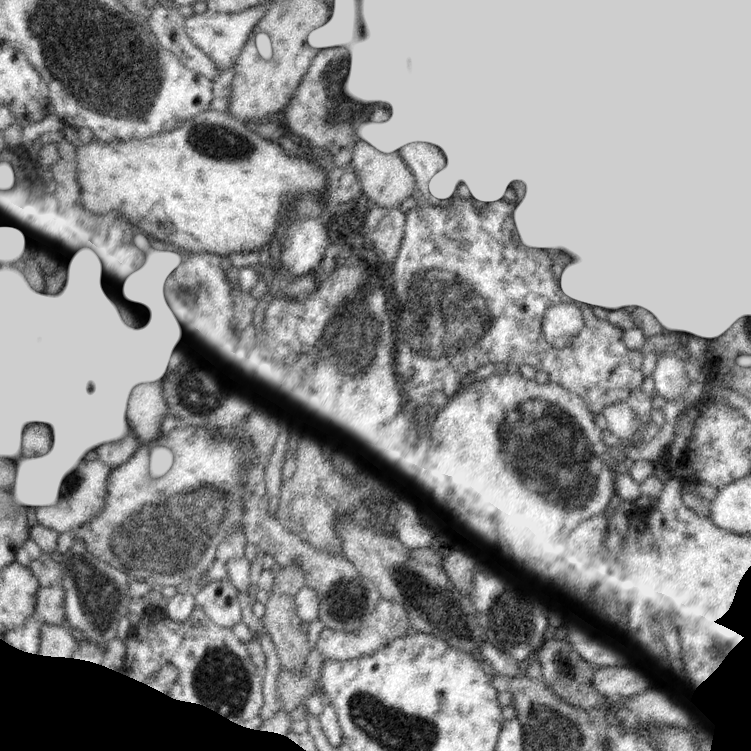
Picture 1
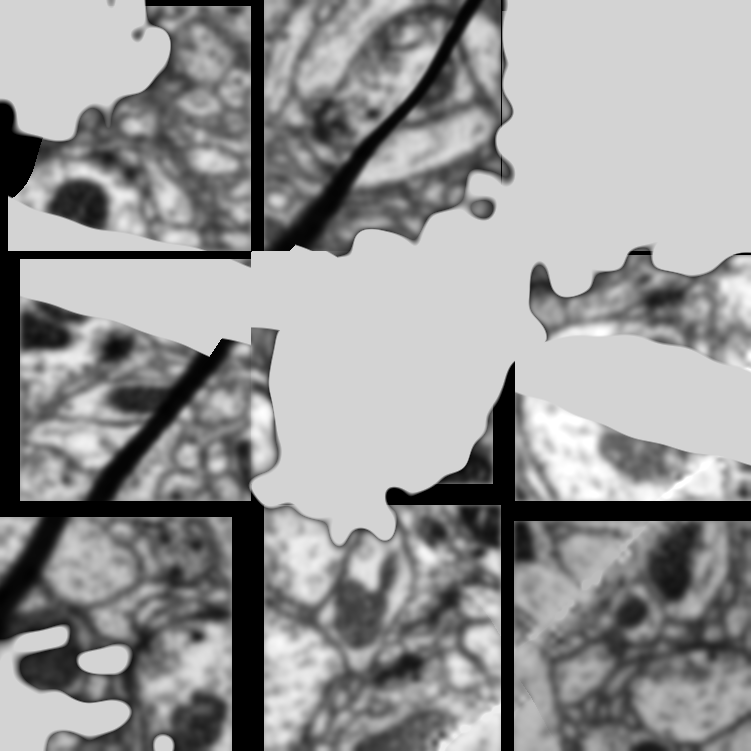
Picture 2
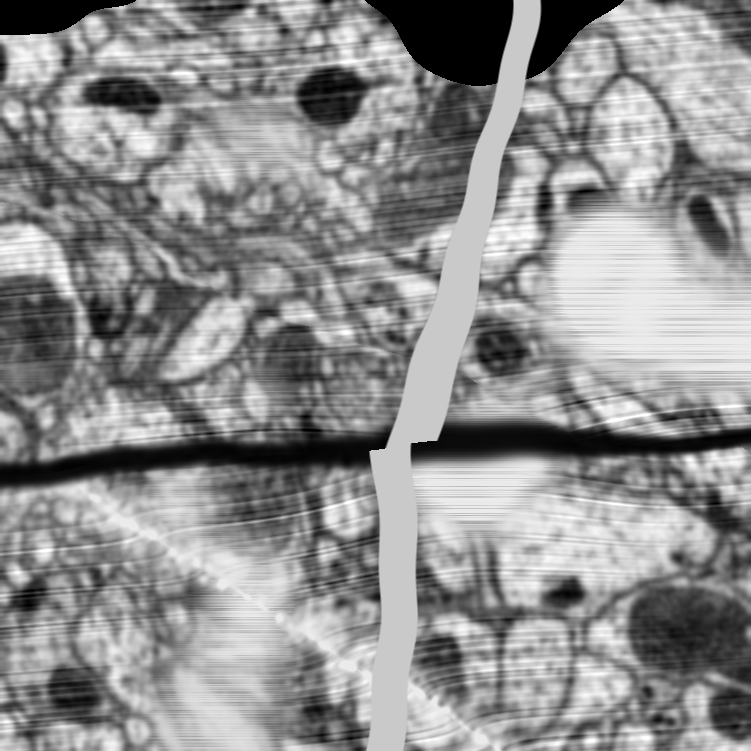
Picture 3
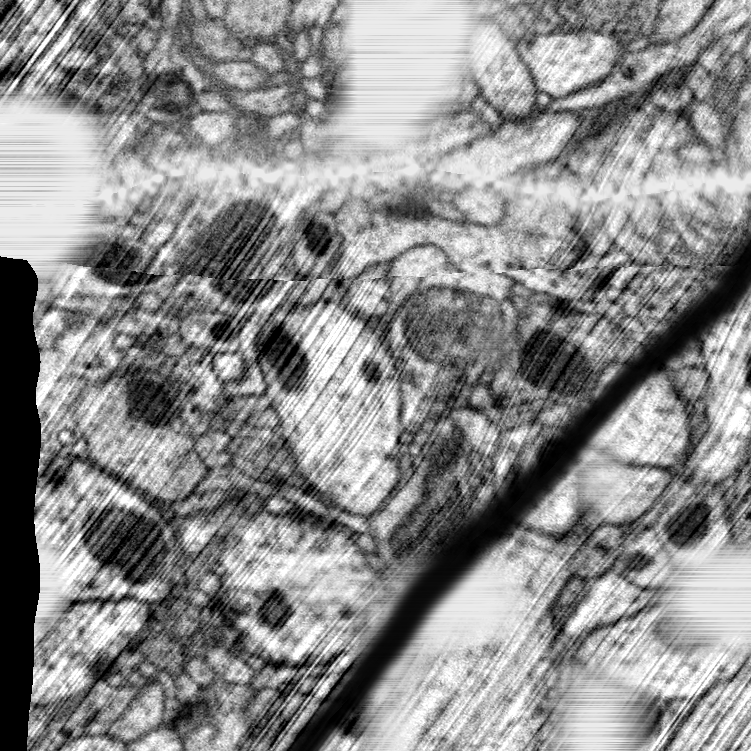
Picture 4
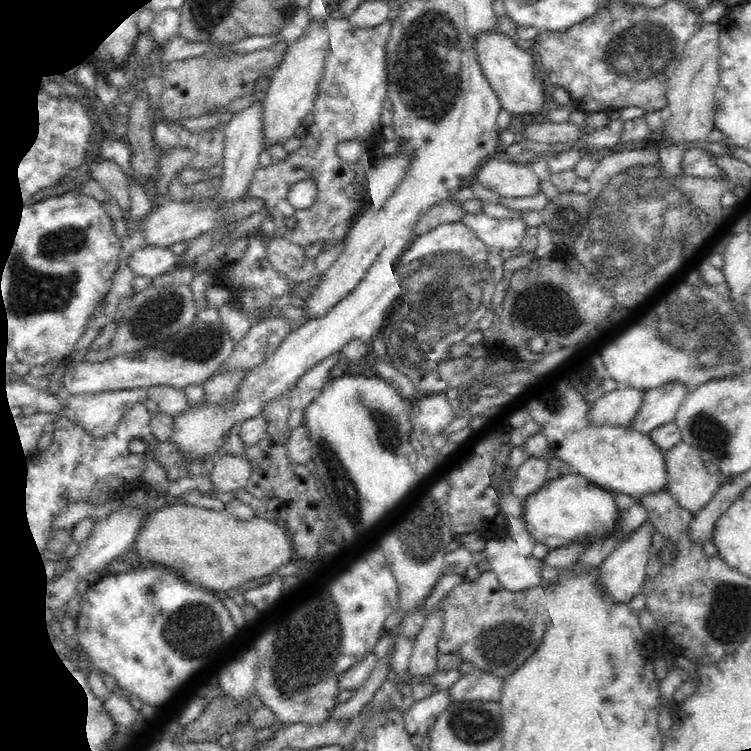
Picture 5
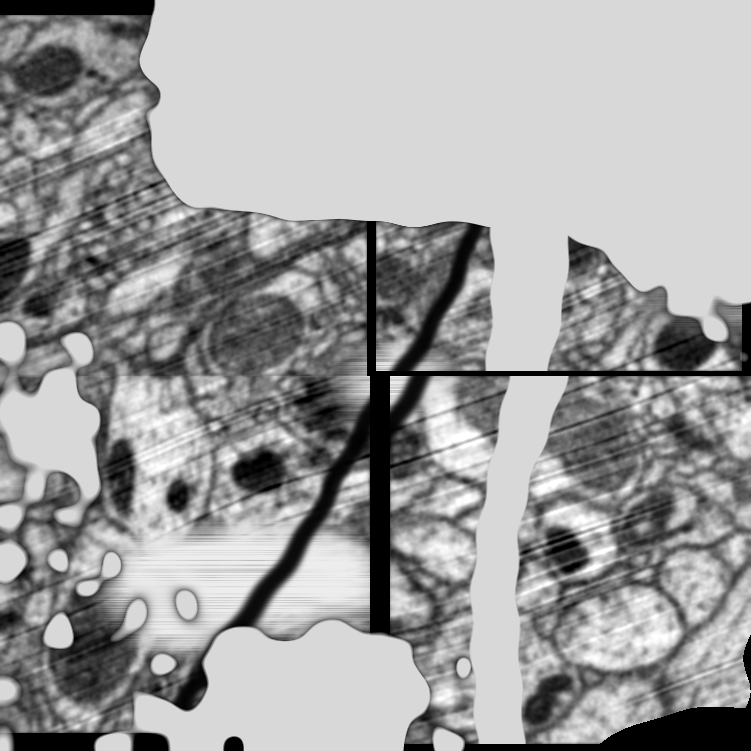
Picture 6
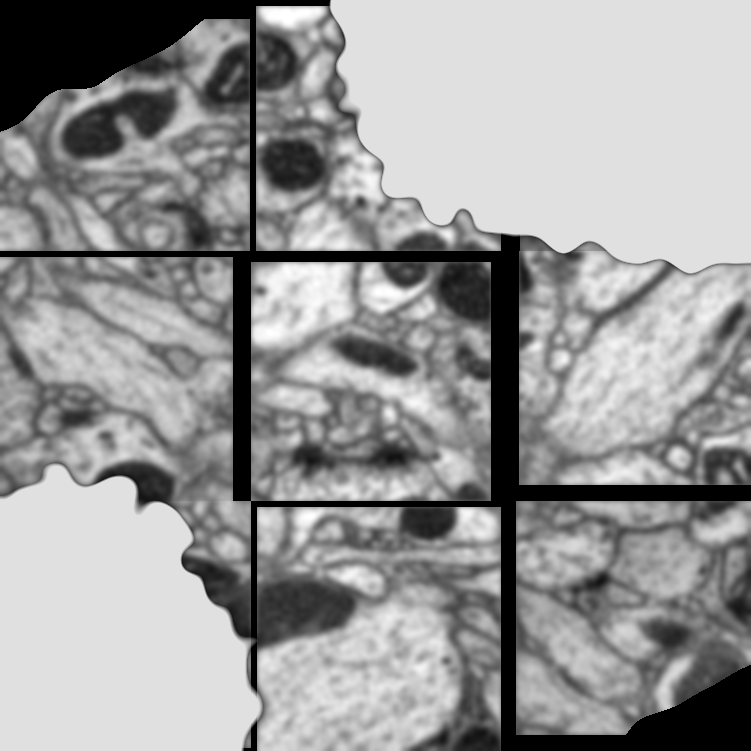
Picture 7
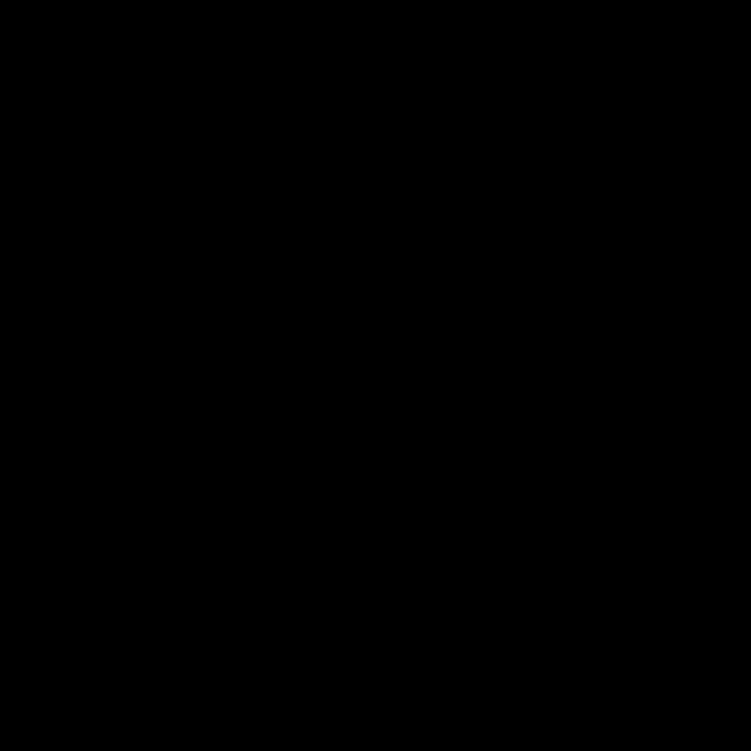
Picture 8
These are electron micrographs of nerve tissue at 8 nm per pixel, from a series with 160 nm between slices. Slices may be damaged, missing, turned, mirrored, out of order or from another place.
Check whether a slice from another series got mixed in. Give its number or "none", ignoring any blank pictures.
7

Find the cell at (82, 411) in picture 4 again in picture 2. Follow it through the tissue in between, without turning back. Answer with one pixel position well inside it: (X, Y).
(74, 556)

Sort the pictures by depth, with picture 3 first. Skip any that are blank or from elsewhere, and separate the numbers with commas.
3, 1, 6, 5, 2, 4

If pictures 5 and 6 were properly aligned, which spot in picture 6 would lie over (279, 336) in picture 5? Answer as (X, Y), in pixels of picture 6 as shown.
(99, 307)

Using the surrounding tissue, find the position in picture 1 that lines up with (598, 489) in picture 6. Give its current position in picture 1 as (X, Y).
(127, 528)

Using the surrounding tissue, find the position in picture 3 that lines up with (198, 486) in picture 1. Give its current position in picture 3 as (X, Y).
(406, 255)

